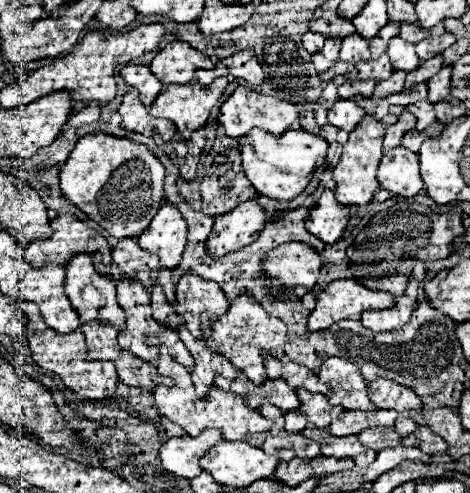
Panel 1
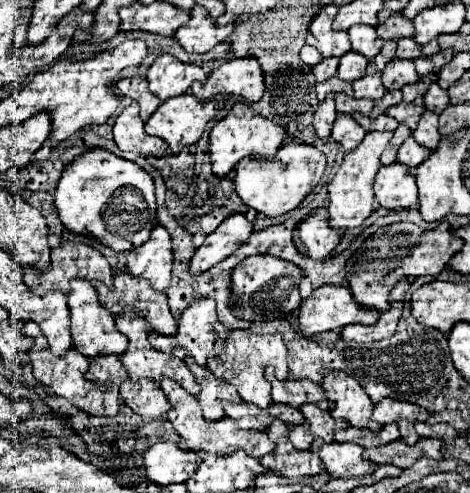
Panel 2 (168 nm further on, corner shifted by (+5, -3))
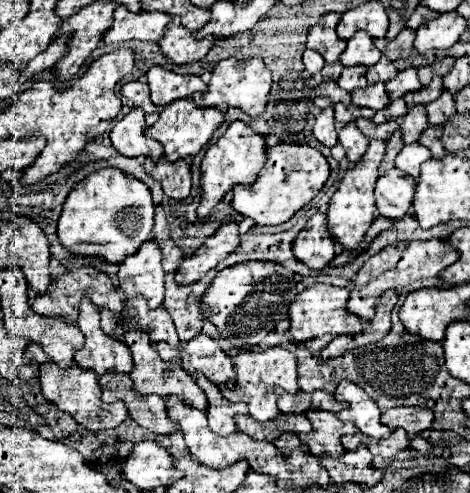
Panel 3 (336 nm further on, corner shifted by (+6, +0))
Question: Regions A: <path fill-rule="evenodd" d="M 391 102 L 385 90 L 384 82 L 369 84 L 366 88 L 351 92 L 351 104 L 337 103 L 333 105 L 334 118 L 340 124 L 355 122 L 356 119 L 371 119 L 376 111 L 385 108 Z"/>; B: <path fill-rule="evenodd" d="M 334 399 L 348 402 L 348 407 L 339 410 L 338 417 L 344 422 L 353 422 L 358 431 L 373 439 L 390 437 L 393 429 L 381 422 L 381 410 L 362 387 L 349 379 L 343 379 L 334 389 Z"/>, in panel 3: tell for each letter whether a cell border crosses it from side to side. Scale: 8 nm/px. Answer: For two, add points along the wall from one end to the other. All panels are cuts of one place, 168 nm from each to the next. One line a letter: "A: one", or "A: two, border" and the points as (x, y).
A: two, border (351, 104), (370, 107), (375, 111)
B: one

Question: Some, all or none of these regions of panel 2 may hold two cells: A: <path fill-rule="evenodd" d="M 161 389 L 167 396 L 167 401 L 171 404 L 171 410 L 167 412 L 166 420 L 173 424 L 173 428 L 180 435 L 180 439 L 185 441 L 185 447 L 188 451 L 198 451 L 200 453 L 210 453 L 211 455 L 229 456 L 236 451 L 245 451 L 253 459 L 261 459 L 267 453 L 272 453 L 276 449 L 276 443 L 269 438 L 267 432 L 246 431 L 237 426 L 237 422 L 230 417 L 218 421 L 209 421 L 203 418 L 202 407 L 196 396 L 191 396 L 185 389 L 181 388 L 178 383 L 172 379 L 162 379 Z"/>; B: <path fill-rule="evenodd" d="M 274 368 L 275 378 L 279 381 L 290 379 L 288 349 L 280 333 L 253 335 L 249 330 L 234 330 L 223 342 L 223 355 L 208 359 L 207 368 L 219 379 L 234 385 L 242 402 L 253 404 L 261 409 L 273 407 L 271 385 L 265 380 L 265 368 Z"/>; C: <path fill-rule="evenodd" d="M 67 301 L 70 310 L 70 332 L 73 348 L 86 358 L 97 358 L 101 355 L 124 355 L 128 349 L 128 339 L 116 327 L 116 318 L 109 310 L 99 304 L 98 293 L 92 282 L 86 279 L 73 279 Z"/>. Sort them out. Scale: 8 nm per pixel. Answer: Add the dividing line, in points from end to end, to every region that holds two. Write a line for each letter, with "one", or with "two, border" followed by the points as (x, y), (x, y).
A: one
B: one
C: one

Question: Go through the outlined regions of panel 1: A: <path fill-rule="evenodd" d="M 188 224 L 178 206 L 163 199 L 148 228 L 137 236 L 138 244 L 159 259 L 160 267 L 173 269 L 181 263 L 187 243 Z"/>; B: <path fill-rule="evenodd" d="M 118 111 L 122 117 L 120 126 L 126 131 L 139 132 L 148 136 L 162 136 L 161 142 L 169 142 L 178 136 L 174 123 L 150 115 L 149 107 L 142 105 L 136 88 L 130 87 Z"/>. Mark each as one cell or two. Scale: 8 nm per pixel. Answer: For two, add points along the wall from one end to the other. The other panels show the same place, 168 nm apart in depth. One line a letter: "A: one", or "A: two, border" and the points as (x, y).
A: one
B: one

